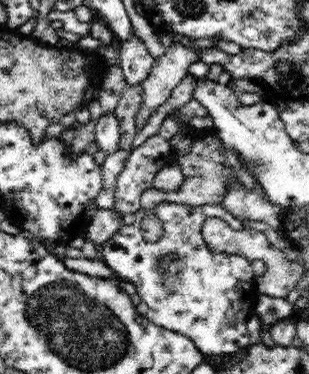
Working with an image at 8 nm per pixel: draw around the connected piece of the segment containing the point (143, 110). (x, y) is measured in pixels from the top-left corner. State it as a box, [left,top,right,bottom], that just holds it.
[136,38,223,131]

